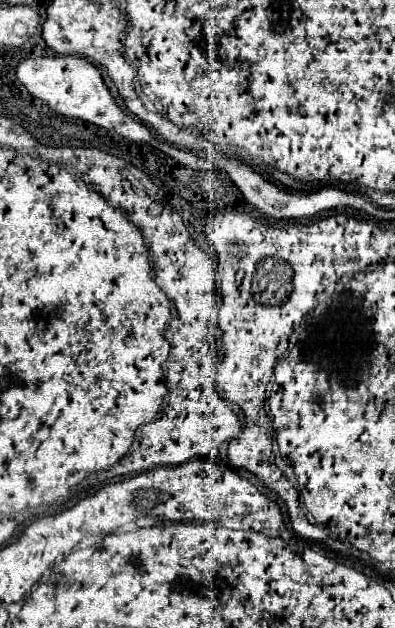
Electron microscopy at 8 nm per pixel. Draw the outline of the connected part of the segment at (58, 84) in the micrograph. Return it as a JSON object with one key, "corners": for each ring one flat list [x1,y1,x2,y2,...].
{"corners":[[67,55,67,57,29,57,19,63,17,79,29,89,29,93,33,97,45,101,53,111,57,111,65,117,81,119,81,121,111,129,111,131,115,131,135,143,151,143,153,141,151,131,148,133,148,129,141,124,141,121,125,115,121,111,121,107,113,99,111,91,103,83,101,71,95,65,91,65,87,59,73,57,73,55]]}

